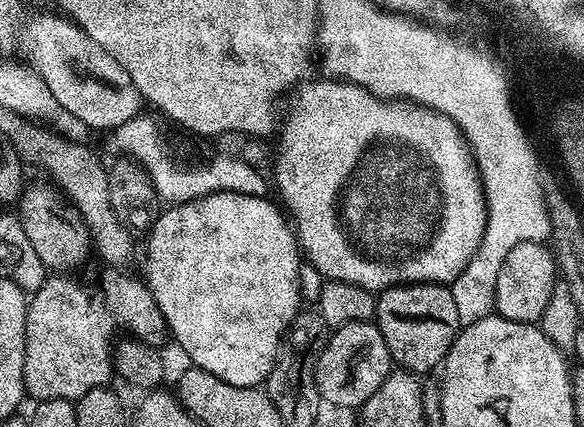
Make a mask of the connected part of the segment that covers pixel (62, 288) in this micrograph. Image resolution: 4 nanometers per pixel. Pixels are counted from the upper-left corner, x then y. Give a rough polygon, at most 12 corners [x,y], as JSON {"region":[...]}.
{"region":[[106,268],[117,317],[73,275],[25,310],[23,383],[34,402],[110,384],[117,321],[160,346],[148,285]]}

